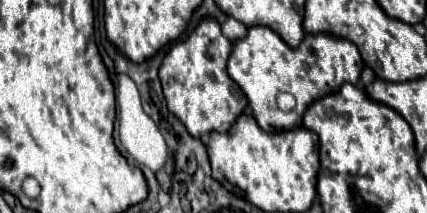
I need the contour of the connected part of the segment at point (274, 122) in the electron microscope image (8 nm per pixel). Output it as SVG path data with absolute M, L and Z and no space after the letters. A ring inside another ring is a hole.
M254 25L248 27L244 39L238 39L232 45L232 53L228 59L228 75L240 85L244 91L250 111L258 125L264 131L286 131L302 121L306 107L340 89L342 83L356 85L362 73L364 61L358 53L358 47L330 33L306 35L298 47L290 47L280 35L276 35L270 27ZM280 91L288 91L296 97L296 107L292 111L280 111L276 105L276 95Z

